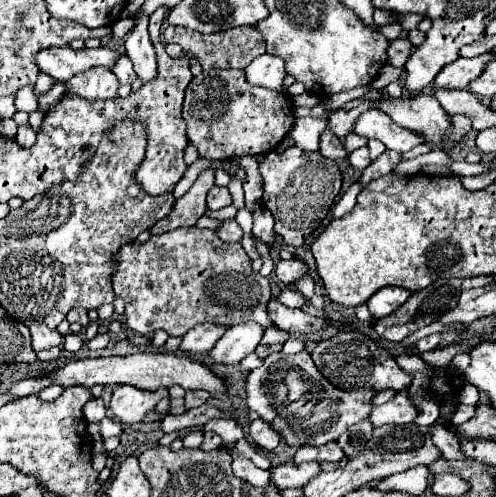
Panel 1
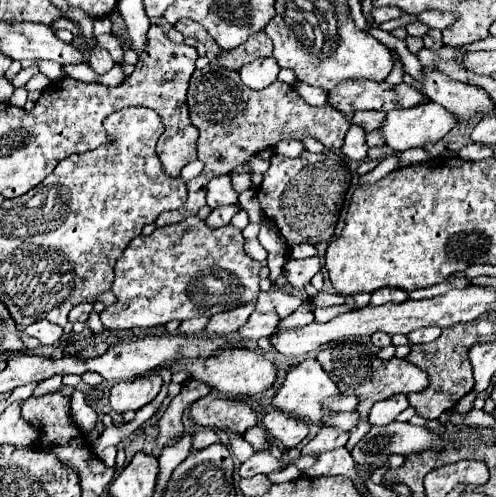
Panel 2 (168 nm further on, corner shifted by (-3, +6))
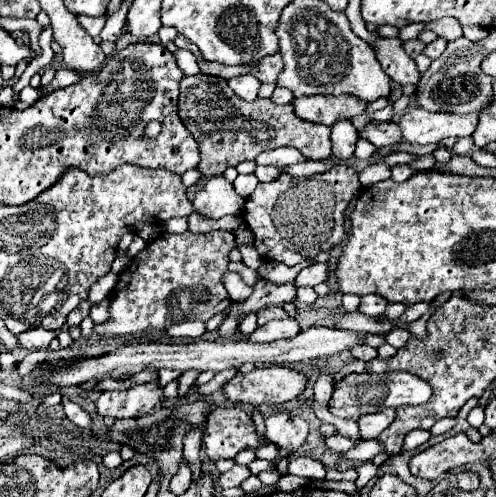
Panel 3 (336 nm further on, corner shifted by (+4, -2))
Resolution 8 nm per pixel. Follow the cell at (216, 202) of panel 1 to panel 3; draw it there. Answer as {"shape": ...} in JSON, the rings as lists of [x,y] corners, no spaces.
{"shape":[[[220,174],[210,178],[200,178],[196,182],[196,194],[192,198],[192,206],[196,212],[208,218],[222,218],[222,216],[240,216],[244,210],[244,198],[236,194],[234,186]]]}

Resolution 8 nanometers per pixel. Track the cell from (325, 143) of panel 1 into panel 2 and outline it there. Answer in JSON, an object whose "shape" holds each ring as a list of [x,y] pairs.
{"shape":[[[205,66],[203,70],[195,70],[189,82],[189,94],[187,94],[189,114],[191,122],[199,130],[197,140],[197,158],[205,164],[203,172],[187,182],[187,202],[183,208],[175,212],[167,212],[167,224],[179,222],[187,216],[195,216],[205,206],[207,196],[207,184],[213,176],[229,174],[239,164],[243,164],[251,154],[257,154],[265,148],[273,148],[283,138],[303,140],[305,136],[313,136],[323,146],[329,148],[341,148],[345,134],[349,130],[349,120],[343,112],[331,108],[331,106],[311,106],[307,104],[293,86],[287,86],[283,82],[273,82],[271,86],[263,90],[251,90],[247,88],[237,70],[219,68],[219,66]]]}

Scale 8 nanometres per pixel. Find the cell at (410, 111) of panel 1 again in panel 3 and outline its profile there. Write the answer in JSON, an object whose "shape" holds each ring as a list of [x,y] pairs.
{"shape":[[[302,96],[292,102],[294,114],[308,122],[334,124],[336,120],[352,120],[358,114],[364,114],[366,104],[352,96]]]}

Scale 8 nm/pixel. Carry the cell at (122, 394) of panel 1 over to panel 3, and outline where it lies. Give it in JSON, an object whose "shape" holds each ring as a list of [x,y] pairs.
{"shape":[[[156,382],[146,384],[134,384],[126,390],[108,390],[100,392],[100,398],[96,402],[100,416],[112,416],[112,418],[138,418],[148,414],[154,406],[164,402],[166,396],[162,392],[162,386]]]}

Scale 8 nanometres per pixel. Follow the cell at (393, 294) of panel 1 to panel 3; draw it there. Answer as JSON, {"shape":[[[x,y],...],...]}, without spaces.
{"shape":[[[368,294],[368,296],[362,296],[362,300],[360,300],[360,312],[362,314],[366,314],[366,316],[374,316],[374,318],[378,318],[378,316],[382,316],[384,314],[384,308],[386,308],[386,300],[382,298],[382,296],[376,296],[376,294]]]}

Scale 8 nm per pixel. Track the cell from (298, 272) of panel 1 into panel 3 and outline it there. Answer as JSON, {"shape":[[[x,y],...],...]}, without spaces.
{"shape":[[[314,264],[296,276],[296,286],[316,286],[328,280],[328,264]]]}

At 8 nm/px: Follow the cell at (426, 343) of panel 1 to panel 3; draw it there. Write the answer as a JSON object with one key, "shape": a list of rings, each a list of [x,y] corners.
{"shape":[[[396,328],[396,330],[392,330],[392,332],[386,336],[386,342],[388,342],[390,346],[394,346],[394,348],[402,348],[402,346],[408,342],[408,338],[410,338],[410,332],[408,332],[408,330]]]}

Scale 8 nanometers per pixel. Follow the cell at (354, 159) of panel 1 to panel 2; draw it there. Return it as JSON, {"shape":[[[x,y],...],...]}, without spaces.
{"shape":[[[351,126],[347,136],[345,136],[345,144],[343,144],[343,154],[351,160],[365,160],[367,158],[367,142],[365,142],[365,130],[363,128],[355,128]]]}

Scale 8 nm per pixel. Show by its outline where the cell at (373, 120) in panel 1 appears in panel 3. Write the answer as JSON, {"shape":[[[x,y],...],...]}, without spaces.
{"shape":[[[410,108],[400,118],[400,130],[404,142],[410,144],[440,144],[450,136],[470,136],[478,124],[480,112],[470,114],[440,114],[426,112],[422,108]]]}

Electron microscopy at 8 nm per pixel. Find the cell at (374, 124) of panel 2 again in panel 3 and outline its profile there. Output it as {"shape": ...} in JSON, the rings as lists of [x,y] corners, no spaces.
{"shape":[[[382,122],[382,124],[368,124],[362,138],[370,140],[376,148],[382,146],[394,146],[394,144],[402,144],[402,134],[400,134],[400,126],[396,122]]]}

